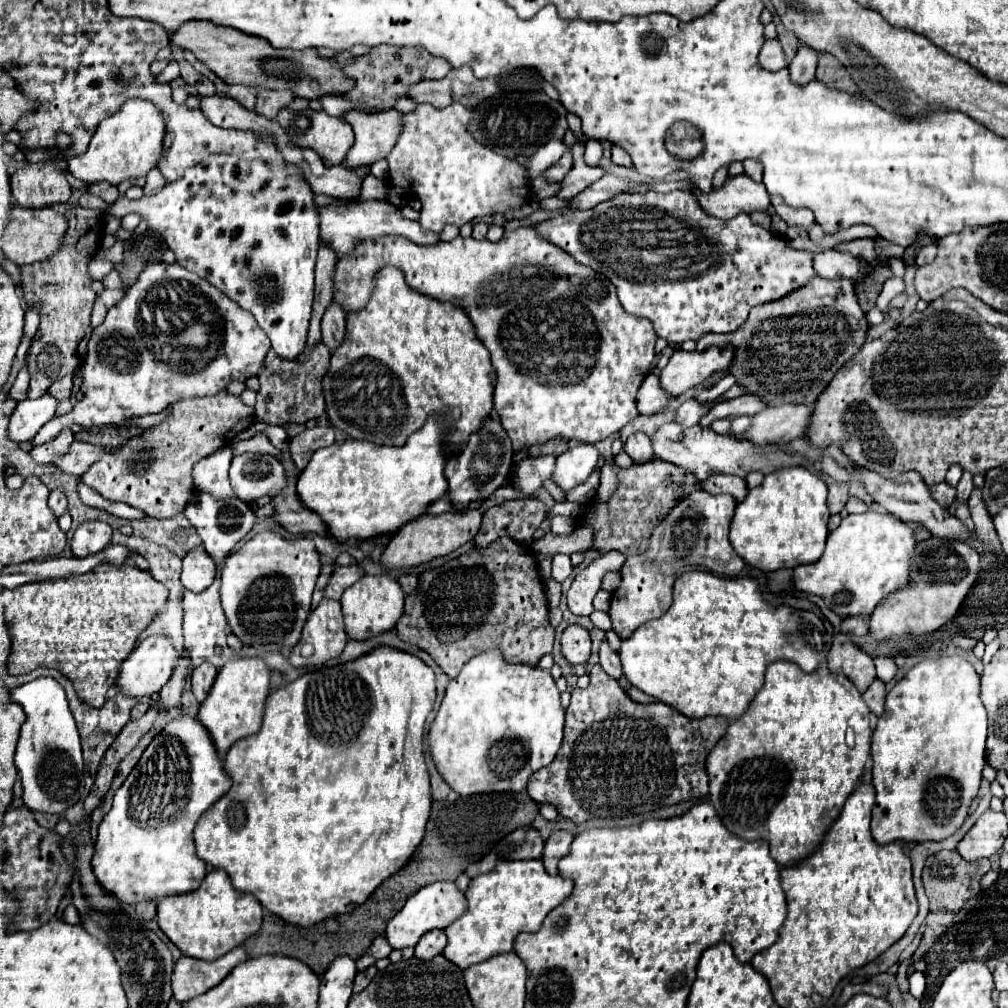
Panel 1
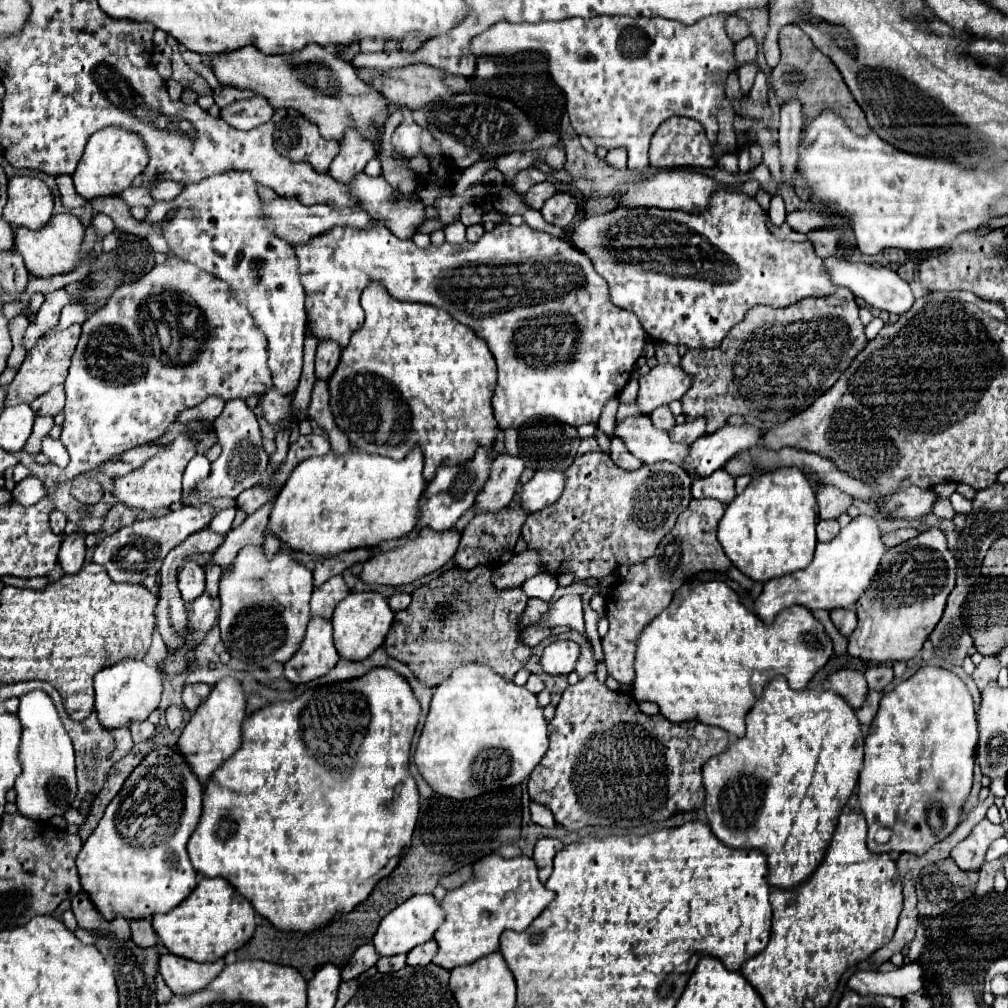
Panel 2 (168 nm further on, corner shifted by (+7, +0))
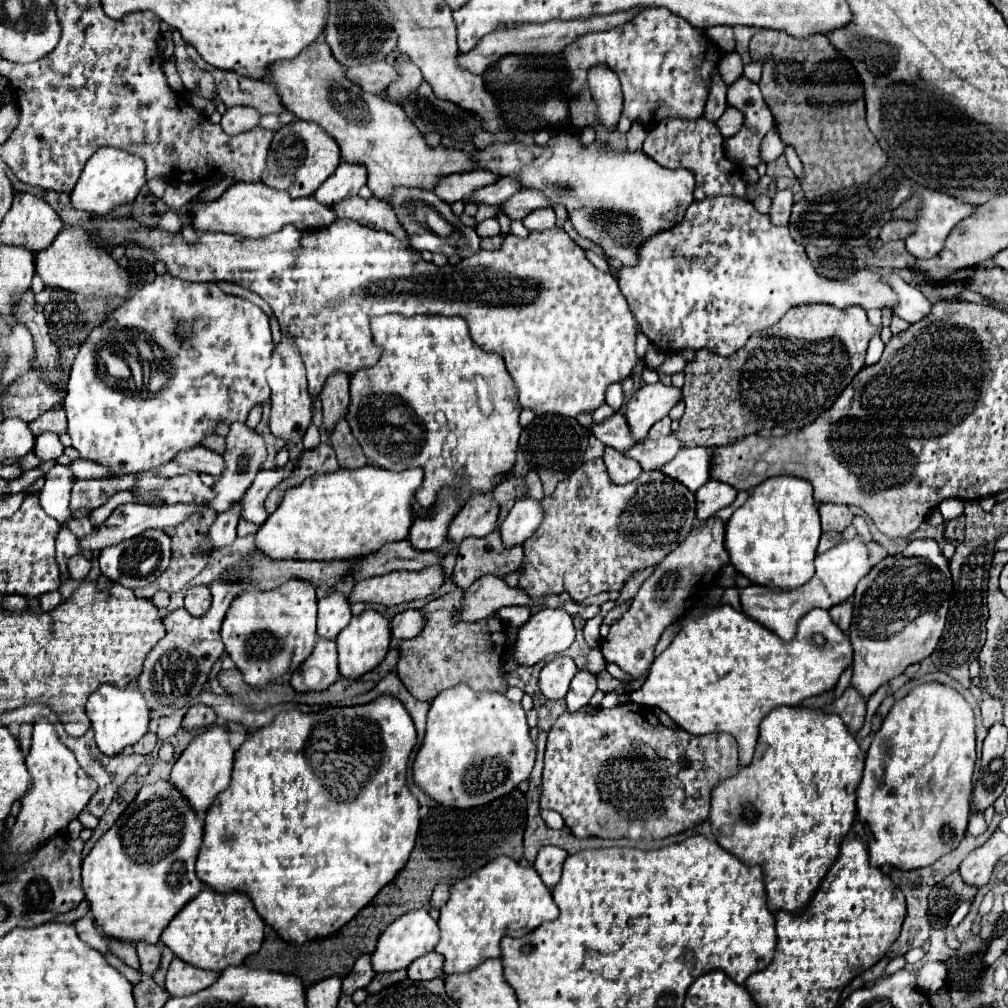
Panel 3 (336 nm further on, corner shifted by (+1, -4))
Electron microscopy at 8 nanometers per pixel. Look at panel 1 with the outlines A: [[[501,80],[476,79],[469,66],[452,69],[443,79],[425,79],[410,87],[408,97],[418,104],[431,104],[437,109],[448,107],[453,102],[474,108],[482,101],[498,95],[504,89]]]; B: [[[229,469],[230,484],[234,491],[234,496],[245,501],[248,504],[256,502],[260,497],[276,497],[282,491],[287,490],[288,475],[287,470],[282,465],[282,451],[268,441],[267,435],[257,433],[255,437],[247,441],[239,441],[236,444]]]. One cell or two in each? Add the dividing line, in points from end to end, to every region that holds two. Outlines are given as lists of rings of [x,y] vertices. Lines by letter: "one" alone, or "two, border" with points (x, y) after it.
A: one
B: two, border (234, 456), (246, 451), (258, 451), (274, 455), (280, 461)

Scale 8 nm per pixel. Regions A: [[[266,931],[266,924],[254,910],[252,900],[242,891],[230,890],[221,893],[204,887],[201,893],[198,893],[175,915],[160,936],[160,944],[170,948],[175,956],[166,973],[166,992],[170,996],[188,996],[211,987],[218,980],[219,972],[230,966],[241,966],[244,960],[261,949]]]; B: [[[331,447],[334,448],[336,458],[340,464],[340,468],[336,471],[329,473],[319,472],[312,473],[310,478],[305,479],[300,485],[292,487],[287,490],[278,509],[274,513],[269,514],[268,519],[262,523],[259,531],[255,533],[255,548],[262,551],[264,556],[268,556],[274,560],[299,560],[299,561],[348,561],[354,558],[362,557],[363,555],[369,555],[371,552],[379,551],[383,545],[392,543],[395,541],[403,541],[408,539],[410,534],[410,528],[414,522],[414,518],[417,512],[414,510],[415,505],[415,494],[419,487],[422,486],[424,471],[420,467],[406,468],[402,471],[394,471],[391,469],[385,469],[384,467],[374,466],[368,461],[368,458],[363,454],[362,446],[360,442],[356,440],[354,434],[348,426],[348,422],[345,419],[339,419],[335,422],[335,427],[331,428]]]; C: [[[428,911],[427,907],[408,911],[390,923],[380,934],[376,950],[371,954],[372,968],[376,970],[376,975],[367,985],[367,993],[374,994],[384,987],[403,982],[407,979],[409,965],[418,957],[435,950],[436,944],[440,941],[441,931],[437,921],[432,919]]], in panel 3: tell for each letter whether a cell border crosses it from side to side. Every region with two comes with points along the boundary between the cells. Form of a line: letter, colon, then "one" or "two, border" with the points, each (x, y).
A: two, border (175, 957), (178, 956), (200, 968), (212, 969), (218, 972)
B: two, border (369, 463), (356, 468), (340, 468)
C: two, border (406, 969), (400, 968), (398, 970), (376, 972)

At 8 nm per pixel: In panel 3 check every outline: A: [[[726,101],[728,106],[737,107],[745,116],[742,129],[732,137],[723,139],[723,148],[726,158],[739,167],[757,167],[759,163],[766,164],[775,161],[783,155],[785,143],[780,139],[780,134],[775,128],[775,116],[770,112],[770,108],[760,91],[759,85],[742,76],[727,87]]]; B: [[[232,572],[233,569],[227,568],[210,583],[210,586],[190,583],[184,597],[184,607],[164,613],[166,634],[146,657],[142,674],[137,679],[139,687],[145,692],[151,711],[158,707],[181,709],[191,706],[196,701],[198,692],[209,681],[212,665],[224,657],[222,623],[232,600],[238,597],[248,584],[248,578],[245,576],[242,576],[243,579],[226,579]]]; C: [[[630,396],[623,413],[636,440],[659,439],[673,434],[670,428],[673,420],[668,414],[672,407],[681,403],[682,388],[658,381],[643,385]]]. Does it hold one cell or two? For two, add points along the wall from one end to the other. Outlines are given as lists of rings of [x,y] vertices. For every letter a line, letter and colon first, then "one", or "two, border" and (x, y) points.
A: two, border (774, 127), (761, 138), (759, 143), (758, 152), (763, 161)
B: two, border (209, 586), (210, 604), (200, 615), (191, 614), (185, 608), (182, 608)
C: two, border (667, 416), (660, 418), (649, 429), (646, 434), (647, 437)

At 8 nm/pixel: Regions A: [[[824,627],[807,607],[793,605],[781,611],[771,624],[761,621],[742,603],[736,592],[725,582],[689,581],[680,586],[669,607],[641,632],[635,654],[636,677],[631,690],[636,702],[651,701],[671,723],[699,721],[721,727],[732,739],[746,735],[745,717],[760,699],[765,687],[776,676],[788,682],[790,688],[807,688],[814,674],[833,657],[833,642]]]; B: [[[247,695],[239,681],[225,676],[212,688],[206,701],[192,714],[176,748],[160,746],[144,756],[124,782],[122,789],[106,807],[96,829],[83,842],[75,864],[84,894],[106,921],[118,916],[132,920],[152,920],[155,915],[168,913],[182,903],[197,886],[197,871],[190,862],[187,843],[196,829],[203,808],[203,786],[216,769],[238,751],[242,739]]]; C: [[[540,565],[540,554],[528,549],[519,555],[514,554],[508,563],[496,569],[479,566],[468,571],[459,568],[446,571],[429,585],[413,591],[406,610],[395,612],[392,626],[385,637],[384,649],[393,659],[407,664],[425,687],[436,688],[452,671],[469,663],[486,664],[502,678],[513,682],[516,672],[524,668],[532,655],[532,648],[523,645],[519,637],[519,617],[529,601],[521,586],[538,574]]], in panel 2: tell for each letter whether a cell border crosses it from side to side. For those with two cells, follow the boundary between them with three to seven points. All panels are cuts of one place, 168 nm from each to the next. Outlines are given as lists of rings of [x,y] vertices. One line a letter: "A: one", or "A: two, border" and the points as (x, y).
A: one
B: two, border (176, 747), (176, 750), (187, 762), (191, 772), (203, 785)
C: two, border (493, 569), (490, 581), (499, 590), (516, 586), (520, 587)

